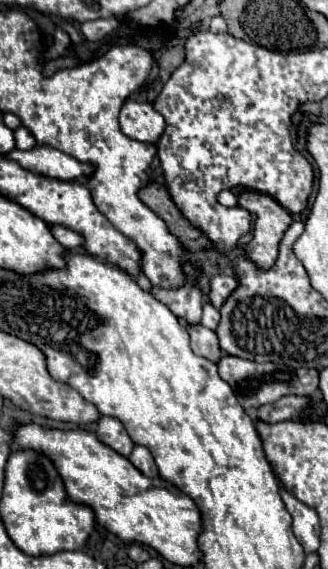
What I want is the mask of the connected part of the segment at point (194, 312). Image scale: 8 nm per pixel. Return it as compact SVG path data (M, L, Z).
M185 265L183 267L185 273L189 275L187 285L179 287L177 291L171 289L159 289L153 287L151 293L165 303L177 317L183 317L189 325L197 325L201 321L201 305L203 305L203 293L199 291L199 287L193 283L195 279L195 265Z

